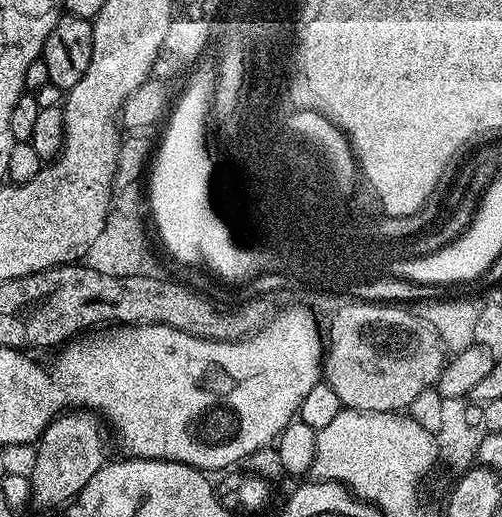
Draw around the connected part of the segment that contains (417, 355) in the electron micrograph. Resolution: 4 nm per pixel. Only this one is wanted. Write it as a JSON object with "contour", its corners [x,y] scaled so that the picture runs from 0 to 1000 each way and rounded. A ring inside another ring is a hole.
{"contour":[[[713,584],[683,609],[653,619],[657,642],[645,648],[645,737],[661,745],[683,789],[709,795],[807,797],[837,760],[863,750],[892,700],[892,679],[882,671],[871,636],[839,607],[807,602],[801,590]]]}

